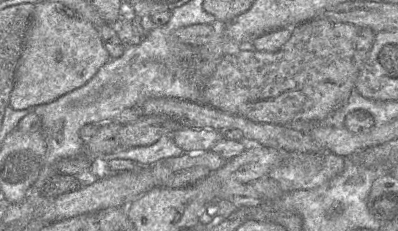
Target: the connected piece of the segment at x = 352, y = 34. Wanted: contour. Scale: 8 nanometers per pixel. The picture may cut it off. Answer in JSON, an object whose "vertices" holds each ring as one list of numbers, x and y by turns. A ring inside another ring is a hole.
{"vertices":[[326,18,300,23,292,27,290,38,276,52,235,50,226,54,207,82,201,104,253,122,276,124,308,133,346,103,355,89,360,67,372,47,375,35,370,28]]}

